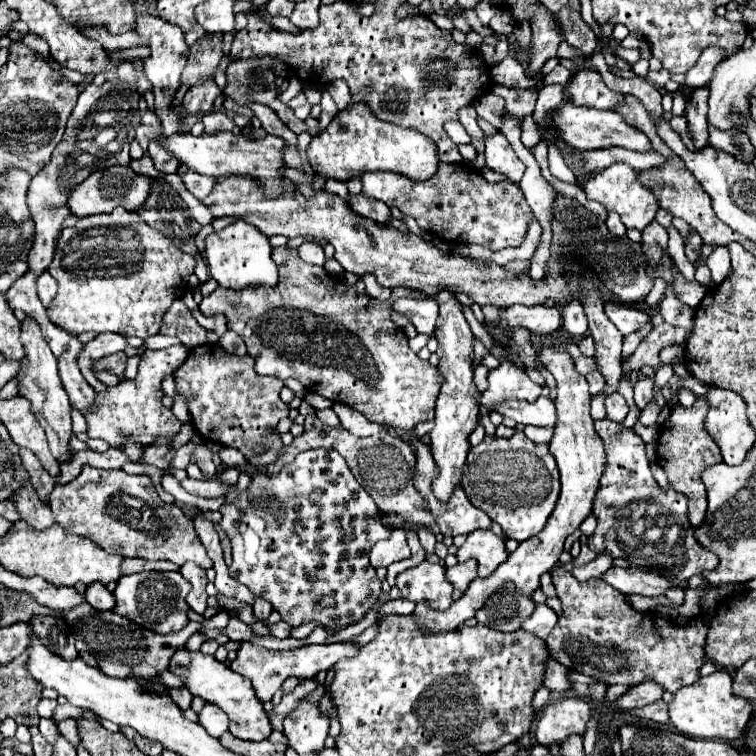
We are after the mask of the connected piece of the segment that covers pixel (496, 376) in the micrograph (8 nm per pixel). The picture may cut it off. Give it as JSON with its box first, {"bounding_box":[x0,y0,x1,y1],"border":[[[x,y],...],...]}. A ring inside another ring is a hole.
{"bounding_box":[481,359,541,409],"border":[[[501,359],[497,369],[489,371],[489,389],[481,395],[481,405],[485,409],[495,409],[507,399],[535,401],[541,395],[541,387],[529,379],[525,369],[511,359]]]}

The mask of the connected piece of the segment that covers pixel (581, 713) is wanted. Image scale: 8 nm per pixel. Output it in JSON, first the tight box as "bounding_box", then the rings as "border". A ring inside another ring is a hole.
{"bounding_box":[535,697,589,745],"border":[[[565,697],[547,705],[539,719],[535,737],[541,745],[563,743],[569,735],[585,735],[589,723],[589,703],[581,697]]]}

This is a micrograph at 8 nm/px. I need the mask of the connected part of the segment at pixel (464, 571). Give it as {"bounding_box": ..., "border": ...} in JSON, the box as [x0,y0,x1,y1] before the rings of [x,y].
{"bounding_box":[447,559,477,599],"border":[[[473,559],[447,567],[447,581],[453,585],[453,599],[459,599],[473,579],[477,579],[477,561]]]}

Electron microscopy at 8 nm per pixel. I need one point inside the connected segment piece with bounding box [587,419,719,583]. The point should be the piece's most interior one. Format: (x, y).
(631, 509)

